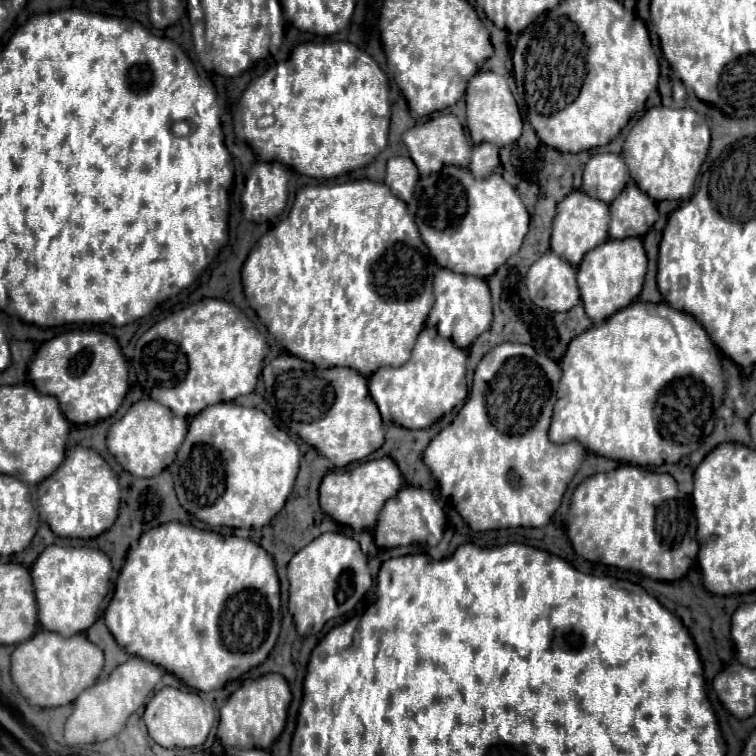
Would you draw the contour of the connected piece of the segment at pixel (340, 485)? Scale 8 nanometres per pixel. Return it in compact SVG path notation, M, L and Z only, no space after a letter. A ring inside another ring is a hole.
M390 457L364 461L350 471L332 471L322 479L320 485L320 507L334 521L352 527L354 531L372 531L380 507L396 495L402 487L402 473Z

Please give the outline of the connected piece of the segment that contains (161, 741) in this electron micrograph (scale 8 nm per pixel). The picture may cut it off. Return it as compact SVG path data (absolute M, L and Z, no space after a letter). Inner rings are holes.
M164 687L146 705L144 723L148 727L150 737L158 745L168 747L168 749L174 749L174 747L190 749L190 747L200 747L206 741L208 731L214 723L214 713L202 701L202 697L198 693L188 693L188 691L180 691L174 687Z

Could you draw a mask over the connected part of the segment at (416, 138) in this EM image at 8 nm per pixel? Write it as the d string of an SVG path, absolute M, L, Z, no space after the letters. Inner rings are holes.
M452 113L438 115L438 117L426 121L422 125L414 125L412 129L408 129L404 133L402 139L404 139L406 147L408 147L408 153L410 153L412 161L416 163L416 167L418 167L418 171L422 175L436 173L446 165L468 167L468 161L470 161L470 155L472 155L472 145L466 141L464 127L460 125L458 117L452 115Z

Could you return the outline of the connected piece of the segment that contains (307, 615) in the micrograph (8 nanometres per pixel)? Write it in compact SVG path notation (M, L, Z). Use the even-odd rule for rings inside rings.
M324 533L310 545L300 549L288 563L288 581L288 611L294 617L298 635L302 637L320 633L326 621L352 611L372 585L368 561L360 551L358 541L342 533Z

